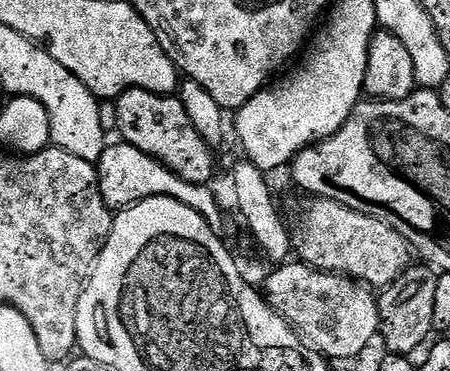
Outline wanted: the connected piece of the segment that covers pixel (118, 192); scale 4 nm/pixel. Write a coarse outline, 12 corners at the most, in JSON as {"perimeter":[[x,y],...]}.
{"perimeter":[[112,142],[97,164],[112,209],[173,197],[212,229],[227,219],[210,186],[181,181],[133,145]]}

